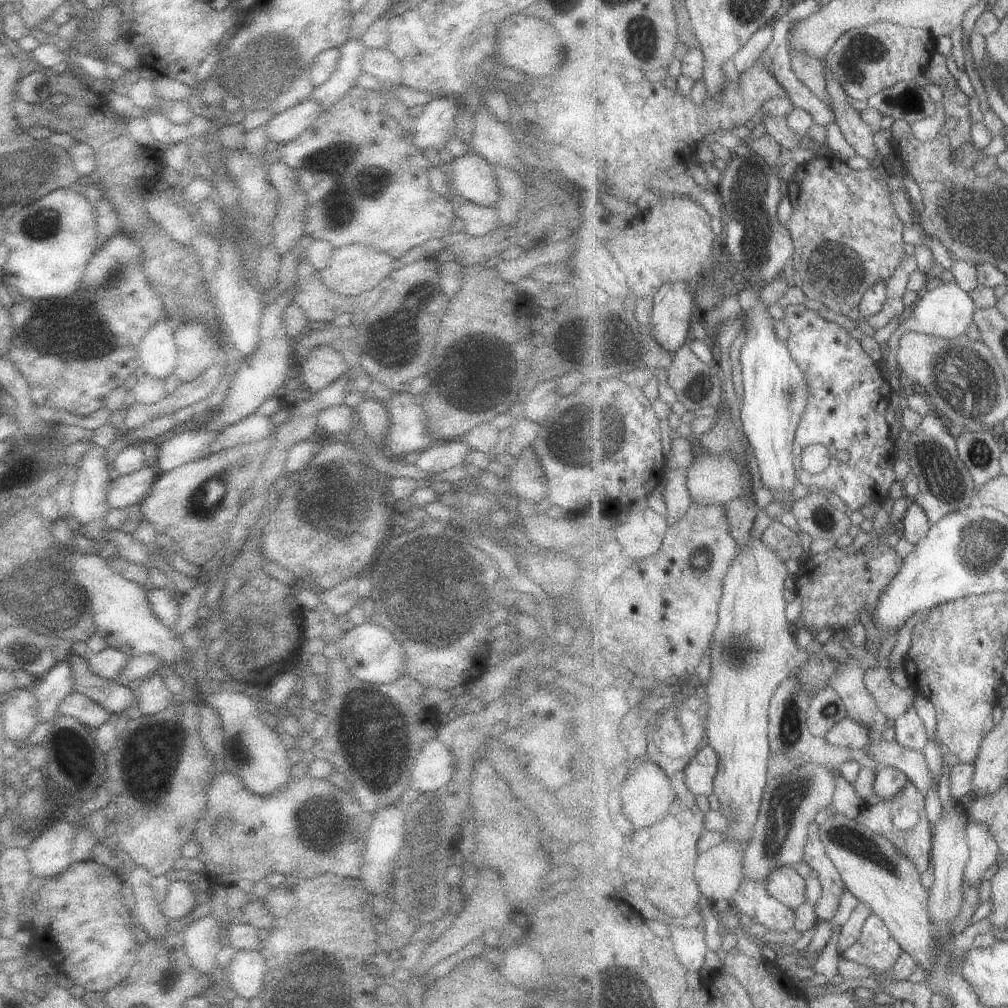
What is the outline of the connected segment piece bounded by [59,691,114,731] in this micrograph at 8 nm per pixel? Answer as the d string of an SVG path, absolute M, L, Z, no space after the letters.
M75 691L68 694L65 700L62 700L59 712L62 715L76 718L76 720L92 731L97 730L106 722L114 720L114 717L96 704L96 702Z

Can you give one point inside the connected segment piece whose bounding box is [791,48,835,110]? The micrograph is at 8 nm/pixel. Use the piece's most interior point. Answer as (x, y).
(811, 70)

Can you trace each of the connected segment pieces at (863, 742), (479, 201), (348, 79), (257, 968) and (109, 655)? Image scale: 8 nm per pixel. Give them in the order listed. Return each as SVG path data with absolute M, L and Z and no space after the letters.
M848 716L826 734L826 742L834 746L864 749L871 744L871 728Z
M466 152L456 160L447 160L448 170L454 170L450 176L453 190L473 204L484 207L496 207L500 201L501 191L492 166L476 152Z
M350 40L341 49L338 67L332 77L314 90L313 96L321 103L323 112L331 109L354 87L362 72L363 53L366 47L363 40Z
M238 951L226 971L225 985L251 1003L260 994L268 971L262 956L260 951Z
M81 641L73 644L71 652L82 656L97 676L110 681L116 681L125 665L130 661L130 657L111 647L104 648L102 652L94 653L86 643Z

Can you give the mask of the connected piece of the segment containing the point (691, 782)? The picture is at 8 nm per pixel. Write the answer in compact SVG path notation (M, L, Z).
M705 743L698 756L686 767L686 778L690 790L698 796L715 794L715 780L719 771L718 751Z

